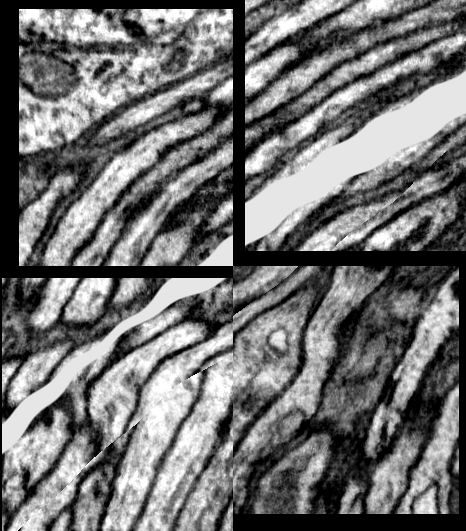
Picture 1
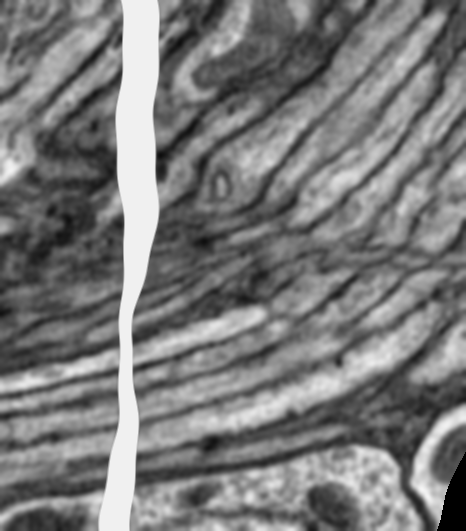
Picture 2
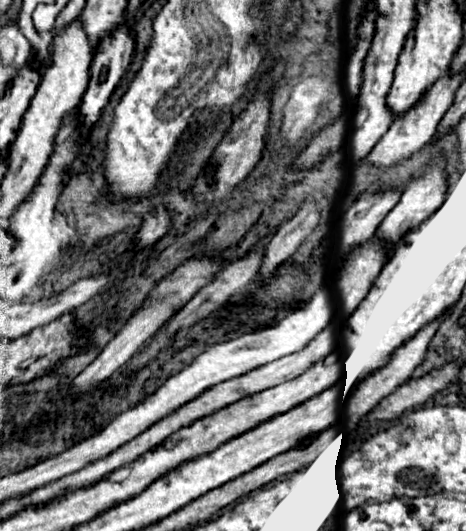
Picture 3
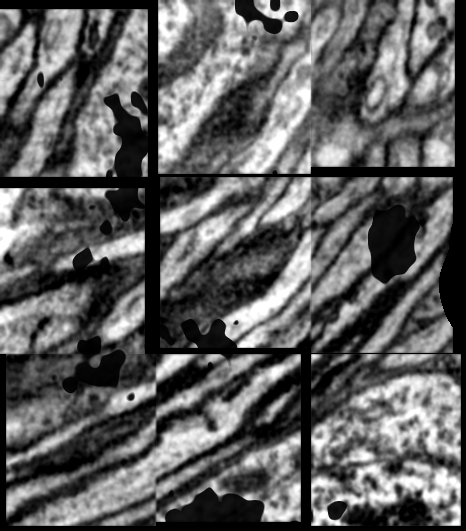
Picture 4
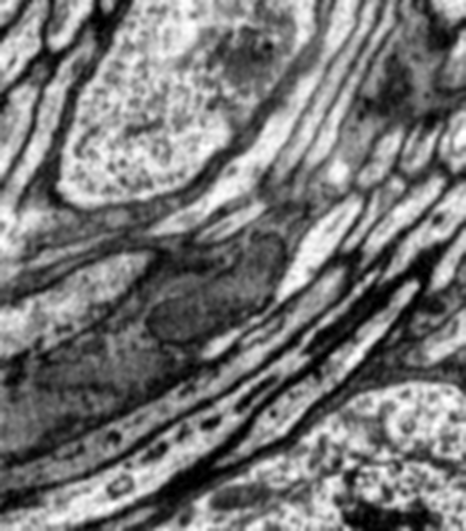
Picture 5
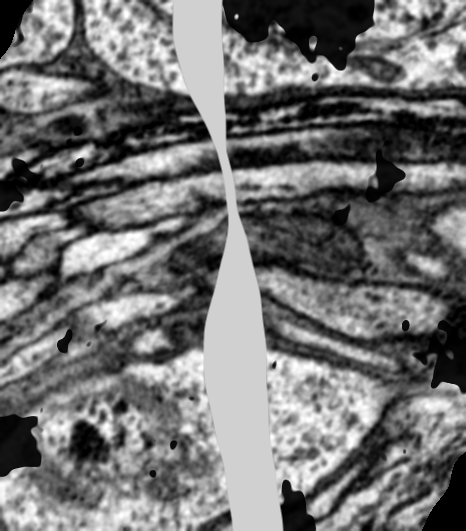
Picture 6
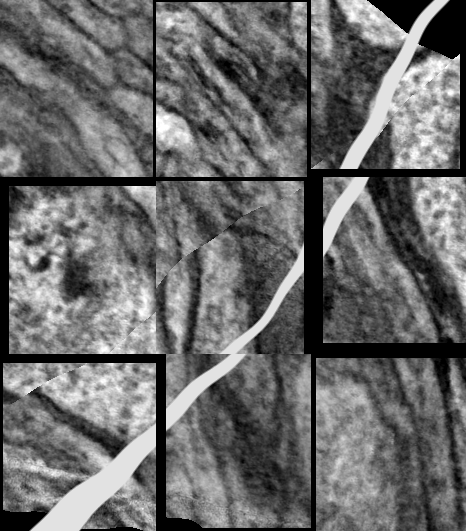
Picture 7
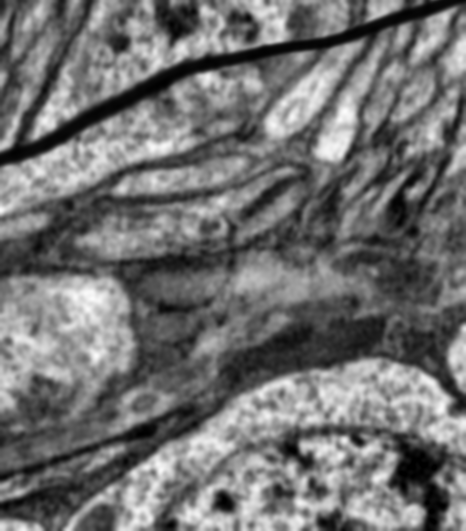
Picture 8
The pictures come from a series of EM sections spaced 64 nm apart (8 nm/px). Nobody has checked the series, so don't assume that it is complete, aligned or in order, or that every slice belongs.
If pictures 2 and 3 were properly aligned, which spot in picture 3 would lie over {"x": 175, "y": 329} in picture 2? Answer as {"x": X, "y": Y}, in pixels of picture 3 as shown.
{"x": 227, "y": 347}

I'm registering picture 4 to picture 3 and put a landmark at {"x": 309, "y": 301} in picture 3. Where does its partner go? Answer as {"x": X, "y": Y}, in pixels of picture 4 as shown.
{"x": 280, "y": 269}

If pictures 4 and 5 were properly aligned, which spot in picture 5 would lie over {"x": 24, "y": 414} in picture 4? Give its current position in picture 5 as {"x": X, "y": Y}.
{"x": 19, "y": 419}

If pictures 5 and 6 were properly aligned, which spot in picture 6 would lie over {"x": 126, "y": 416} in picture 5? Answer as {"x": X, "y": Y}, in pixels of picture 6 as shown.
{"x": 431, "y": 193}

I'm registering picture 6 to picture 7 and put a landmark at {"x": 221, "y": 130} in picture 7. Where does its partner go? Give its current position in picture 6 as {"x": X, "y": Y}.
{"x": 97, "y": 210}

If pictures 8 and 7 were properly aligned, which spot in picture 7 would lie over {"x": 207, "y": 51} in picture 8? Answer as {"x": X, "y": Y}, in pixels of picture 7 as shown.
{"x": 22, "y": 242}

